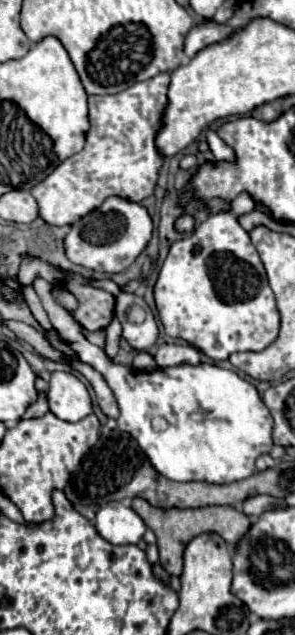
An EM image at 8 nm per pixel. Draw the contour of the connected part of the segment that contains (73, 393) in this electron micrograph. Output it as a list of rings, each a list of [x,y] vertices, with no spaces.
[[[54,371],[48,389],[50,411],[68,423],[76,423],[92,413],[92,401],[84,383],[64,371]]]

